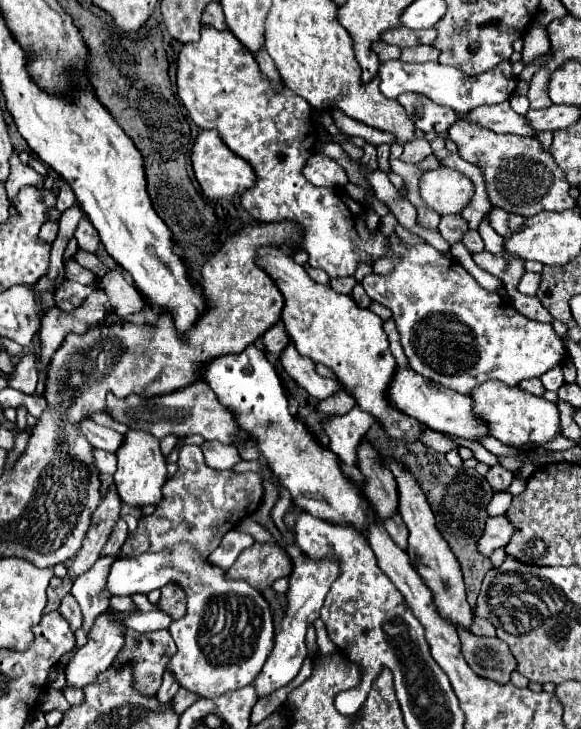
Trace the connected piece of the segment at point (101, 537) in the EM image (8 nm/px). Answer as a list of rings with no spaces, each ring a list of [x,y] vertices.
[[[112,485],[106,491],[106,497],[102,499],[102,503],[98,505],[98,509],[92,517],[88,537],[84,539],[84,549],[80,549],[80,553],[72,561],[66,561],[68,575],[78,577],[78,575],[86,573],[98,561],[102,547],[110,539],[110,533],[112,533],[116,521],[120,519],[120,505],[122,505],[122,499],[116,491],[116,485]]]

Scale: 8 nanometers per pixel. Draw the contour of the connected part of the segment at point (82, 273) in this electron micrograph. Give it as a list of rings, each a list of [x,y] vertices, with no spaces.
[[[64,259],[64,271],[66,271],[66,279],[78,281],[78,283],[84,283],[84,285],[90,285],[96,279],[96,275],[92,271],[84,269],[74,259]]]

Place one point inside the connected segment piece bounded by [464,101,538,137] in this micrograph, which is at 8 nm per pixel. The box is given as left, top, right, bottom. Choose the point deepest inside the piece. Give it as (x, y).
(502, 119)

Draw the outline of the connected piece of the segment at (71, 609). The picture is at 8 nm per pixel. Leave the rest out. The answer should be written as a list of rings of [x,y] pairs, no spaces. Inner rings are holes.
[[[66,595],[62,599],[60,605],[60,613],[68,619],[68,623],[72,625],[72,631],[78,631],[82,627],[82,613],[80,613],[80,605],[72,595]]]

